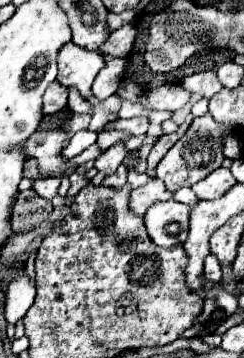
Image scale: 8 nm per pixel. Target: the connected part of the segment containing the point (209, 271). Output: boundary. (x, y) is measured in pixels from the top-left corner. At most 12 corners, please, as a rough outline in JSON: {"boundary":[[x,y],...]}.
{"boundary":[[214,255],[206,257],[204,277],[212,283],[222,279],[220,263]]}

